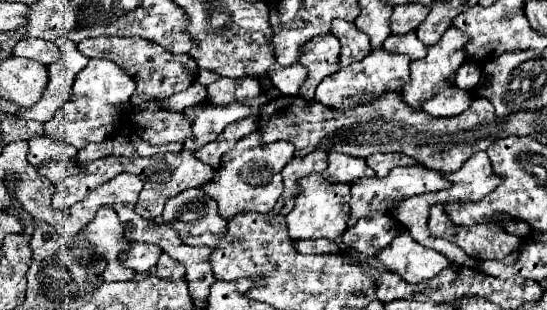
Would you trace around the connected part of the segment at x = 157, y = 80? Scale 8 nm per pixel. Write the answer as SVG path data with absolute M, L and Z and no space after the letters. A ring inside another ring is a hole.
M132 36L132 38L86 38L78 44L78 50L88 56L88 58L104 58L106 52L112 52L112 62L116 62L122 70L130 72L130 76L136 78L136 92L132 96L132 106L138 106L142 104L144 100L162 100L162 98L168 98L176 92L182 92L186 90L196 74L198 74L198 68L194 66L194 62L190 60L188 54L172 54L172 52L166 52L166 48L162 48L160 44L154 44L150 40L142 40L138 36Z

